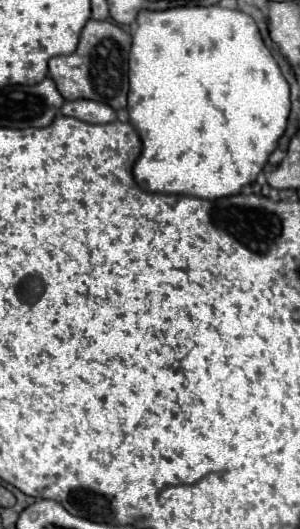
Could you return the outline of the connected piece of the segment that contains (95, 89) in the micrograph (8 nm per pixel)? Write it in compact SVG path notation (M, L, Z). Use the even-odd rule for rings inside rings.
M89 20L81 32L77 50L69 56L55 56L49 60L49 78L57 84L57 90L61 92L61 96L65 100L85 98L85 100L103 102L103 104L111 106L113 110L123 110L123 108L127 108L127 92L129 92L129 80L127 80L129 48L131 48L131 36L123 28L115 26L109 20L105 20L105 22Z

